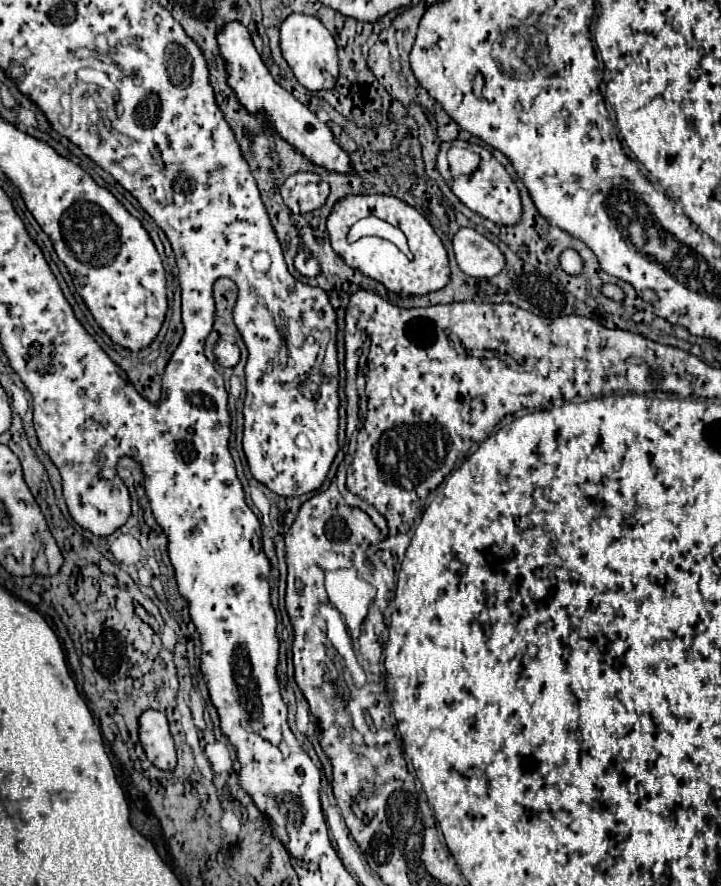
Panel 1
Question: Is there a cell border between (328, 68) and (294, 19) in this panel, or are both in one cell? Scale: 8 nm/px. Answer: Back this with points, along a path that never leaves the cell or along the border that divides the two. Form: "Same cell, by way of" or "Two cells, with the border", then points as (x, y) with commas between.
Same cell, by way of (331, 62), (313, 48)

